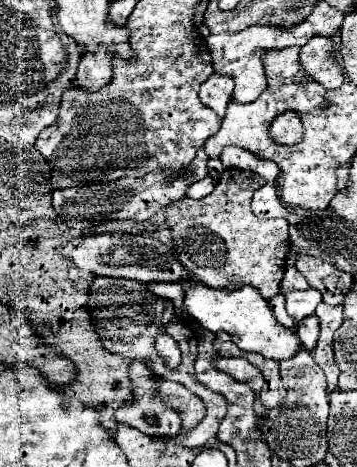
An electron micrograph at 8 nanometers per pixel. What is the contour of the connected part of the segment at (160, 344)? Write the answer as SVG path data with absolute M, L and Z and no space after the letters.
M161 333L155 343L157 343L157 353L165 359L165 365L175 369L179 365L179 361L181 361L181 353L179 353L177 343L167 333Z

